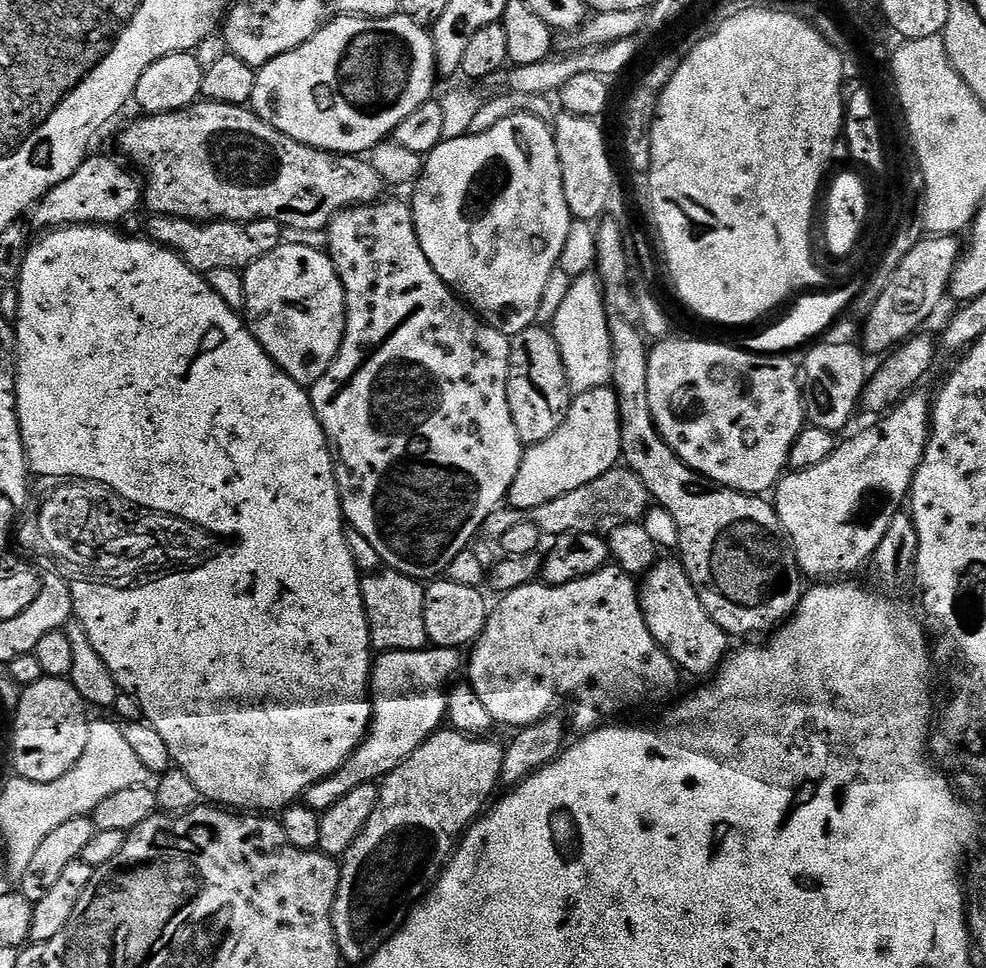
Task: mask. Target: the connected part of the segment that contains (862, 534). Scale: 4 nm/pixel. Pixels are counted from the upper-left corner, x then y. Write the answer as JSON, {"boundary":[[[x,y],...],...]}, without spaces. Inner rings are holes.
{"boundary":[[[920,390],[913,391],[904,397],[895,408],[891,409],[883,417],[881,424],[876,424],[873,428],[864,428],[857,436],[852,436],[849,440],[841,439],[837,443],[835,450],[830,454],[830,458],[826,458],[826,462],[818,462],[818,466],[810,466],[810,470],[802,470],[801,472],[789,471],[787,475],[781,479],[780,483],[774,489],[774,507],[778,518],[782,522],[785,532],[790,537],[792,548],[796,551],[796,561],[800,567],[801,573],[805,577],[813,576],[811,579],[816,582],[836,582],[841,578],[848,578],[851,572],[856,572],[864,563],[871,561],[875,557],[878,546],[882,542],[882,538],[886,534],[886,530],[890,526],[890,522],[894,518],[894,514],[901,511],[900,504],[909,499],[912,491],[912,479],[918,470],[918,466],[924,457],[924,448],[928,444],[928,435],[932,433],[932,400],[924,397]]]}

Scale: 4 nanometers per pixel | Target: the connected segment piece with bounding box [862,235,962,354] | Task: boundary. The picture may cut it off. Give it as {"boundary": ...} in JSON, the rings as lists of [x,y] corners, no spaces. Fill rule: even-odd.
{"boundary":[[[955,235],[934,236],[920,240],[906,258],[898,266],[898,270],[890,278],[886,290],[882,290],[882,298],[867,313],[868,321],[864,324],[864,344],[862,348],[865,353],[884,352],[888,354],[897,346],[904,343],[905,340],[917,335],[921,331],[920,324],[924,324],[936,312],[936,307],[948,296],[948,283],[952,281],[952,275],[956,269],[956,263],[959,262],[962,255],[962,244],[960,244]]]}

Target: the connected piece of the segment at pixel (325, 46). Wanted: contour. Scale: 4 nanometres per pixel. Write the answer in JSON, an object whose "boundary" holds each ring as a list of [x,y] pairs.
{"boundary":[[[340,14],[335,18],[329,19],[302,46],[263,64],[256,73],[250,107],[270,126],[300,144],[333,154],[368,154],[376,145],[385,143],[418,106],[433,99],[432,87],[438,81],[436,47],[431,31],[403,14]]]}

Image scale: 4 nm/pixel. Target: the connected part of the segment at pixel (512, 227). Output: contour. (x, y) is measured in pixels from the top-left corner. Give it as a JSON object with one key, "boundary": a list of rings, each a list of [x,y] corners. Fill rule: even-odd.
{"boundary":[[[519,112],[510,118],[502,118],[502,122],[490,126],[490,130],[485,132],[474,132],[453,140],[444,140],[433,152],[428,153],[424,160],[424,169],[421,170],[411,192],[412,221],[416,227],[418,242],[422,246],[422,254],[430,258],[434,274],[438,274],[438,278],[442,278],[447,288],[452,289],[473,312],[482,314],[486,323],[503,336],[511,338],[522,330],[533,327],[537,323],[536,315],[542,302],[542,293],[546,291],[546,282],[559,265],[562,246],[566,246],[566,238],[570,234],[570,226],[574,219],[570,214],[570,206],[566,206],[566,190],[562,190],[562,166],[558,162],[556,138],[549,121],[540,120],[528,112]]]}

